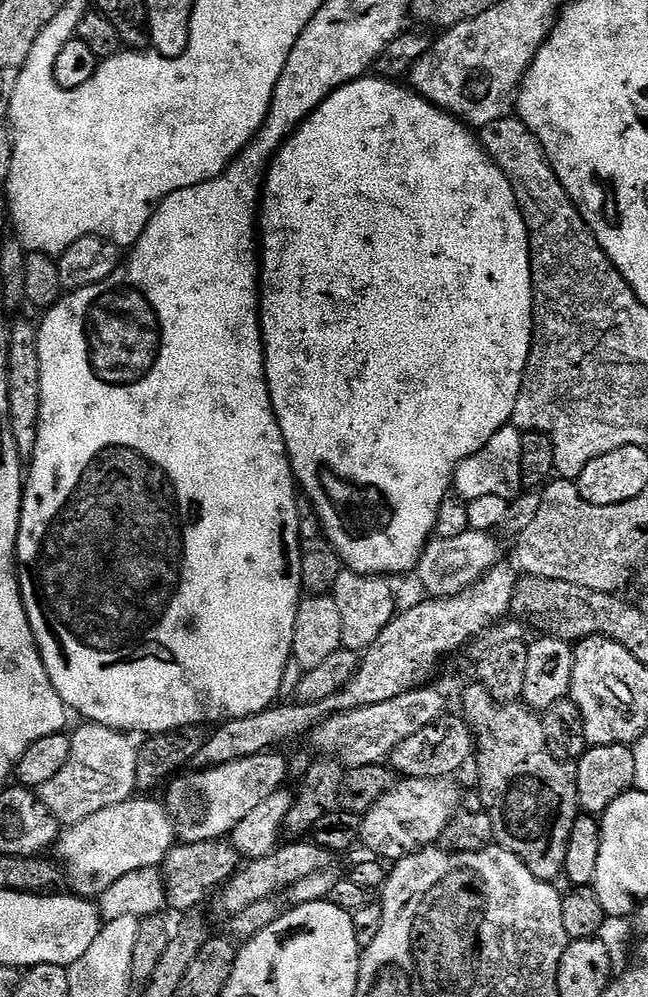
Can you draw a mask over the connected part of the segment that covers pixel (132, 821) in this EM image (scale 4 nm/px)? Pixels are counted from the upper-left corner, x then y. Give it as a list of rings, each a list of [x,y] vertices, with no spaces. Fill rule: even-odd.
[[[133,798],[106,810],[98,810],[98,814],[82,818],[82,822],[67,825],[54,845],[54,852],[68,863],[66,874],[72,882],[71,891],[85,898],[99,898],[103,892],[110,890],[110,886],[114,886],[114,882],[118,882],[118,878],[126,878],[126,874],[134,870],[160,868],[178,840],[171,819],[173,817],[161,801],[159,804],[156,800]],[[139,843],[156,852],[139,856],[136,853]]]

